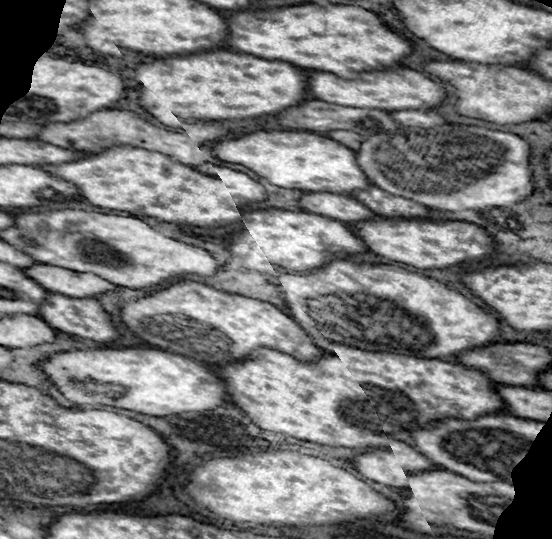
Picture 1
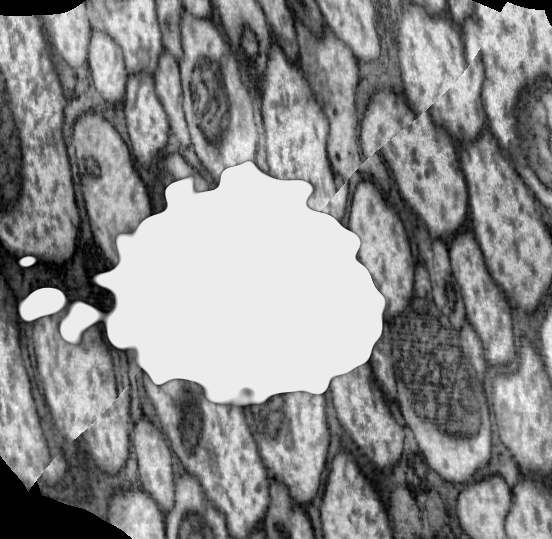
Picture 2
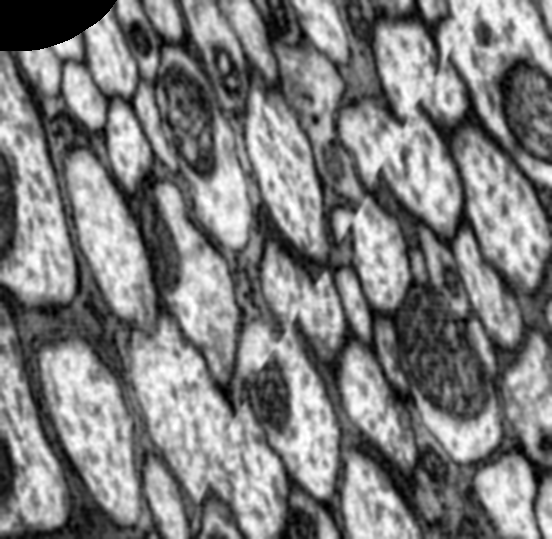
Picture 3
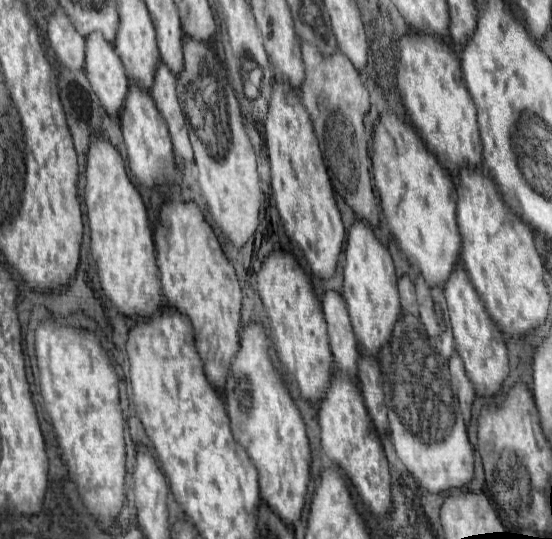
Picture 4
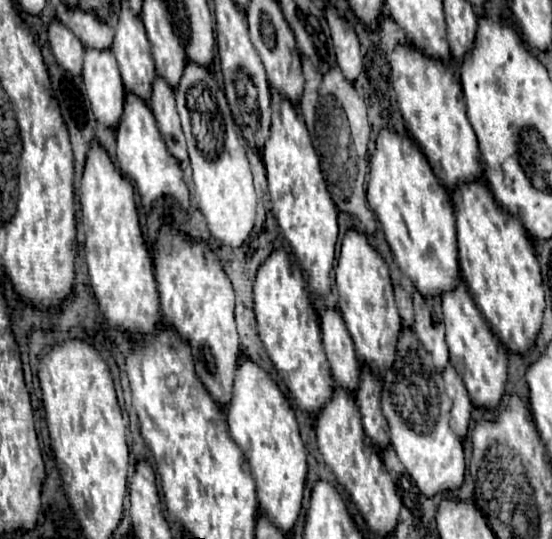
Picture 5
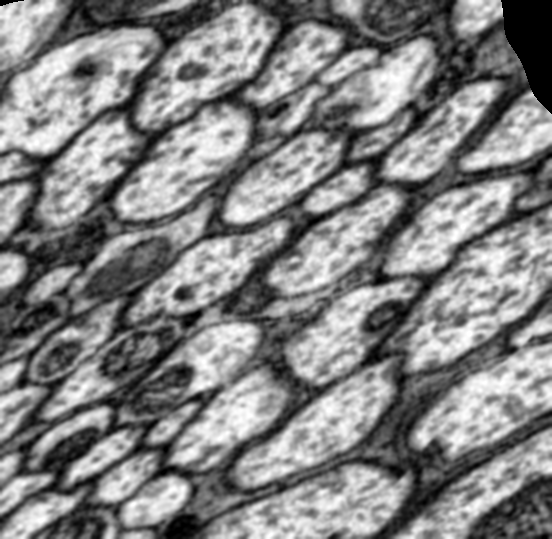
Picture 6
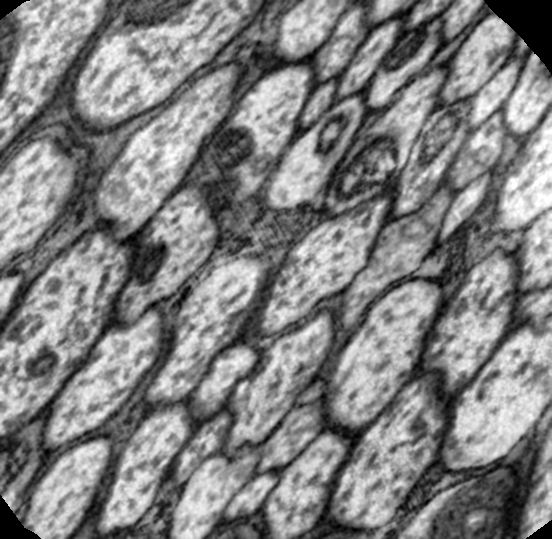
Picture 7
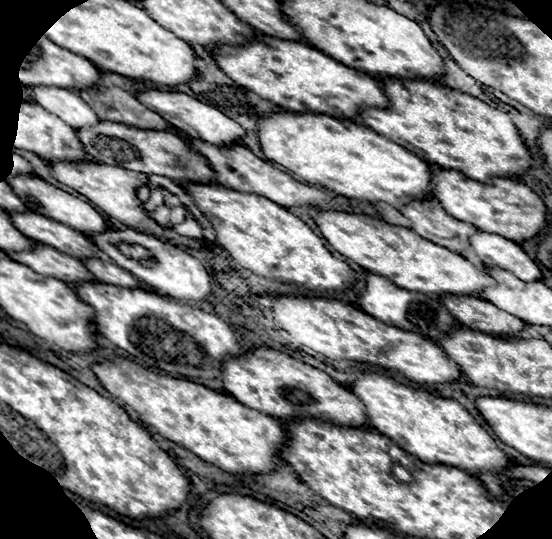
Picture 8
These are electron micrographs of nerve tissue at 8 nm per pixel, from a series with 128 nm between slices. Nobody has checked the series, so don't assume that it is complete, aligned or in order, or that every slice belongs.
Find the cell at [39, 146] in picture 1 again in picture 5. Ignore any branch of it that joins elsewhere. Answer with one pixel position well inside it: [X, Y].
[271, 35]

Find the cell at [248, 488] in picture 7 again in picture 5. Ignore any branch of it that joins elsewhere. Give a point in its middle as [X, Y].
[462, 404]

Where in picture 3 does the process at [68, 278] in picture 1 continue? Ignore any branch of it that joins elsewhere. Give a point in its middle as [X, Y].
[147, 110]

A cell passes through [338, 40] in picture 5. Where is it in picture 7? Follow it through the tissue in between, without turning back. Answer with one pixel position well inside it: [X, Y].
[467, 202]

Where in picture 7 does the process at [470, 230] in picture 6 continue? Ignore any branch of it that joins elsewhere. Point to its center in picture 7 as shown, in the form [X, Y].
[95, 393]

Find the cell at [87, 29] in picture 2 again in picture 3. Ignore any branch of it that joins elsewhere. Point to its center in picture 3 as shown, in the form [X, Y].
[37, 57]

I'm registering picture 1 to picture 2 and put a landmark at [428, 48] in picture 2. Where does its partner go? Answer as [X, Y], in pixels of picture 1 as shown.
[130, 24]

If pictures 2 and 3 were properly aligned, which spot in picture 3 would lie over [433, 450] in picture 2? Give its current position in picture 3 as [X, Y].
[451, 429]

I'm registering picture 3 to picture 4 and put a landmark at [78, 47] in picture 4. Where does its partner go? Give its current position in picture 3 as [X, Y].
[51, 79]

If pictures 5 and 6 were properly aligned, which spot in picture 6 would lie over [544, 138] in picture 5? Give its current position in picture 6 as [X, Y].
[59, 64]

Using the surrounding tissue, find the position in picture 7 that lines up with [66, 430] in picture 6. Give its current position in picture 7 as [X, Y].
[425, 62]

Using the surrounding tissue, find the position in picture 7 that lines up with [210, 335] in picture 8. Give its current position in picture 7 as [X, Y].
[226, 190]

